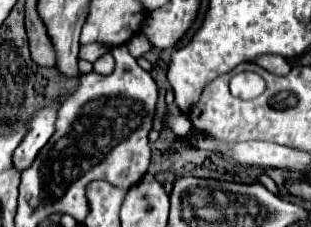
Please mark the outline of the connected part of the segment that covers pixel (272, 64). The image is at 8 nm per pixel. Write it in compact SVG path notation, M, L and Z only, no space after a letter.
M260 56L260 58L254 58L252 62L260 64L262 68L266 68L268 72L278 74L278 76L288 74L290 68L292 68L292 64L290 64L286 58L282 58L282 56Z

